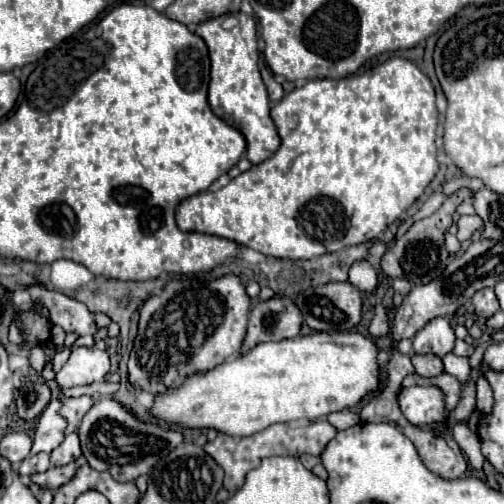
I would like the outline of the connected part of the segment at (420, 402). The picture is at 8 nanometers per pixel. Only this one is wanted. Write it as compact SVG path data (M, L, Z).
M411 386L399 394L399 406L411 424L423 424L435 430L443 430L447 410L443 392L437 386Z

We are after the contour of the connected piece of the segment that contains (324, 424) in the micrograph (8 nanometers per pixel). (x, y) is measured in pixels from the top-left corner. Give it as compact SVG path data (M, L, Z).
M317 420L307 426L297 426L297 428L291 428L287 424L273 424L273 426L265 428L263 432L257 432L247 438L235 438L225 432L219 432L217 438L213 442L207 442L203 448L225 470L225 488L229 490L229 494L235 494L245 484L247 472L257 468L263 458L303 456L303 454L319 456L325 450L325 446L329 444L329 440L333 440L335 436L337 436L337 428L333 424L329 424L327 420Z

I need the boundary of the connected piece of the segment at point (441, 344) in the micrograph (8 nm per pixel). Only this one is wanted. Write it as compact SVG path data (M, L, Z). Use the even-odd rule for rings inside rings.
M447 318L431 320L417 336L413 338L413 352L415 354L431 354L431 356L445 356L455 346L455 332Z

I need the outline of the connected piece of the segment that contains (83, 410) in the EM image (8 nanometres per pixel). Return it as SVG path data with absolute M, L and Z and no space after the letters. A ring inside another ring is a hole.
M63 394L59 396L63 400L63 408L59 410L59 414L67 420L67 430L65 434L71 434L77 430L81 418L87 414L87 410L91 408L93 400L89 396L79 396L79 398L65 398Z

